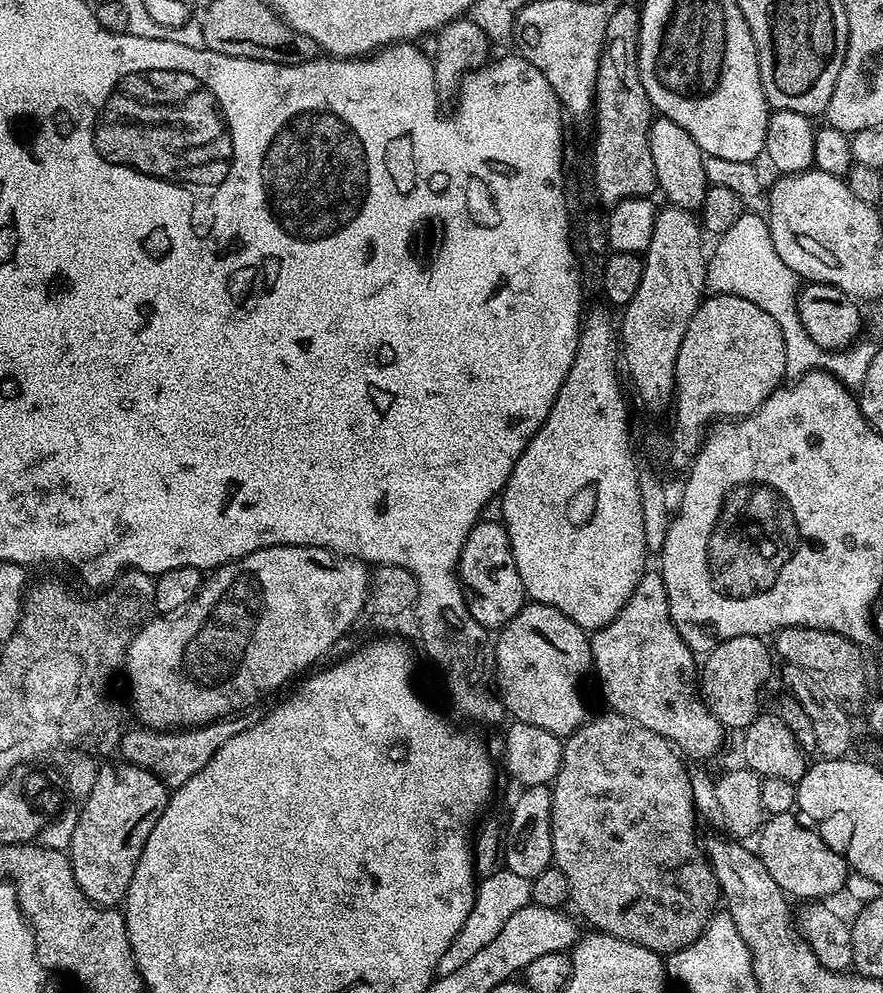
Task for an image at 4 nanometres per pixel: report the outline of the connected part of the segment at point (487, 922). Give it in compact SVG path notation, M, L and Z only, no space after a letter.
M501 867L499 870L490 873L489 876L483 877L476 885L476 897L474 906L470 914L466 914L466 922L462 922L462 930L454 938L450 946L446 946L446 954L436 967L437 973L441 976L454 974L454 970L462 970L478 950L486 950L494 938L502 931L502 926L510 922L510 917L518 910L522 910L526 905L532 903L532 882L522 878L522 874L514 874L511 870Z

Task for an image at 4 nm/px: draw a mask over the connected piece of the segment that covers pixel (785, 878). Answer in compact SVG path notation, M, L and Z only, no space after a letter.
M792 812L768 816L758 833L758 855L766 870L770 870L770 878L774 878L789 897L804 900L800 902L824 902L829 899L827 896L843 890L850 877L850 865L841 853L839 856L814 829L807 826L812 827Z

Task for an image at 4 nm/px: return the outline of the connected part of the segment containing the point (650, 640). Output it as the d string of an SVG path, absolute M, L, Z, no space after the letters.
M645 570L626 606L605 628L595 629L590 639L592 668L611 711L646 726L646 730L654 730L685 757L704 760L719 750L726 729L710 714L693 677L688 677L688 672L697 671L698 660L670 618L666 582L659 571Z

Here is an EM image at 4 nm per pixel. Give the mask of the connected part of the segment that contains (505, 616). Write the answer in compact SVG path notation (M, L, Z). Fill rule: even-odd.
M481 519L470 530L462 546L458 575L464 585L464 601L470 614L478 618L483 628L499 630L510 622L510 618L514 618L514 614L520 612L526 597L522 578L518 578L518 566L514 562L507 527L488 519Z

